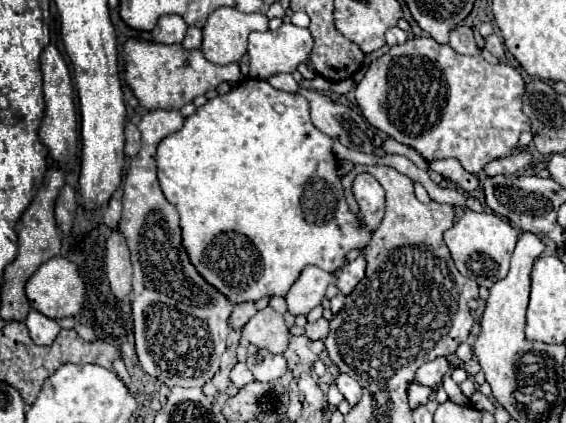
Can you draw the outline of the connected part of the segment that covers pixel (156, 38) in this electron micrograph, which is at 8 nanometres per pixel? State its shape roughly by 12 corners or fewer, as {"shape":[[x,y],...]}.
{"shape":[[161,16],[153,42],[179,44],[187,32],[181,16]]}

